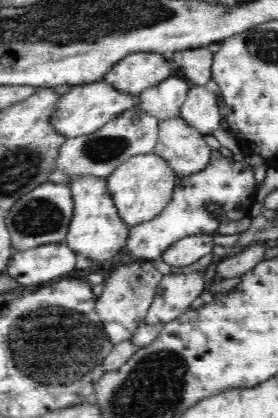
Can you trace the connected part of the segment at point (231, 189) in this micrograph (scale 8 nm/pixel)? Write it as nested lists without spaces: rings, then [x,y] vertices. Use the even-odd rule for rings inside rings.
[[[213,150],[210,164],[204,170],[178,178],[172,200],[158,216],[129,228],[125,248],[137,260],[142,258],[152,262],[160,259],[164,251],[180,239],[194,235],[214,235],[220,222],[206,209],[210,203],[220,205],[228,220],[242,220],[245,216],[250,216],[256,193],[252,166],[245,160],[234,161],[232,157],[223,156],[220,151]]]

